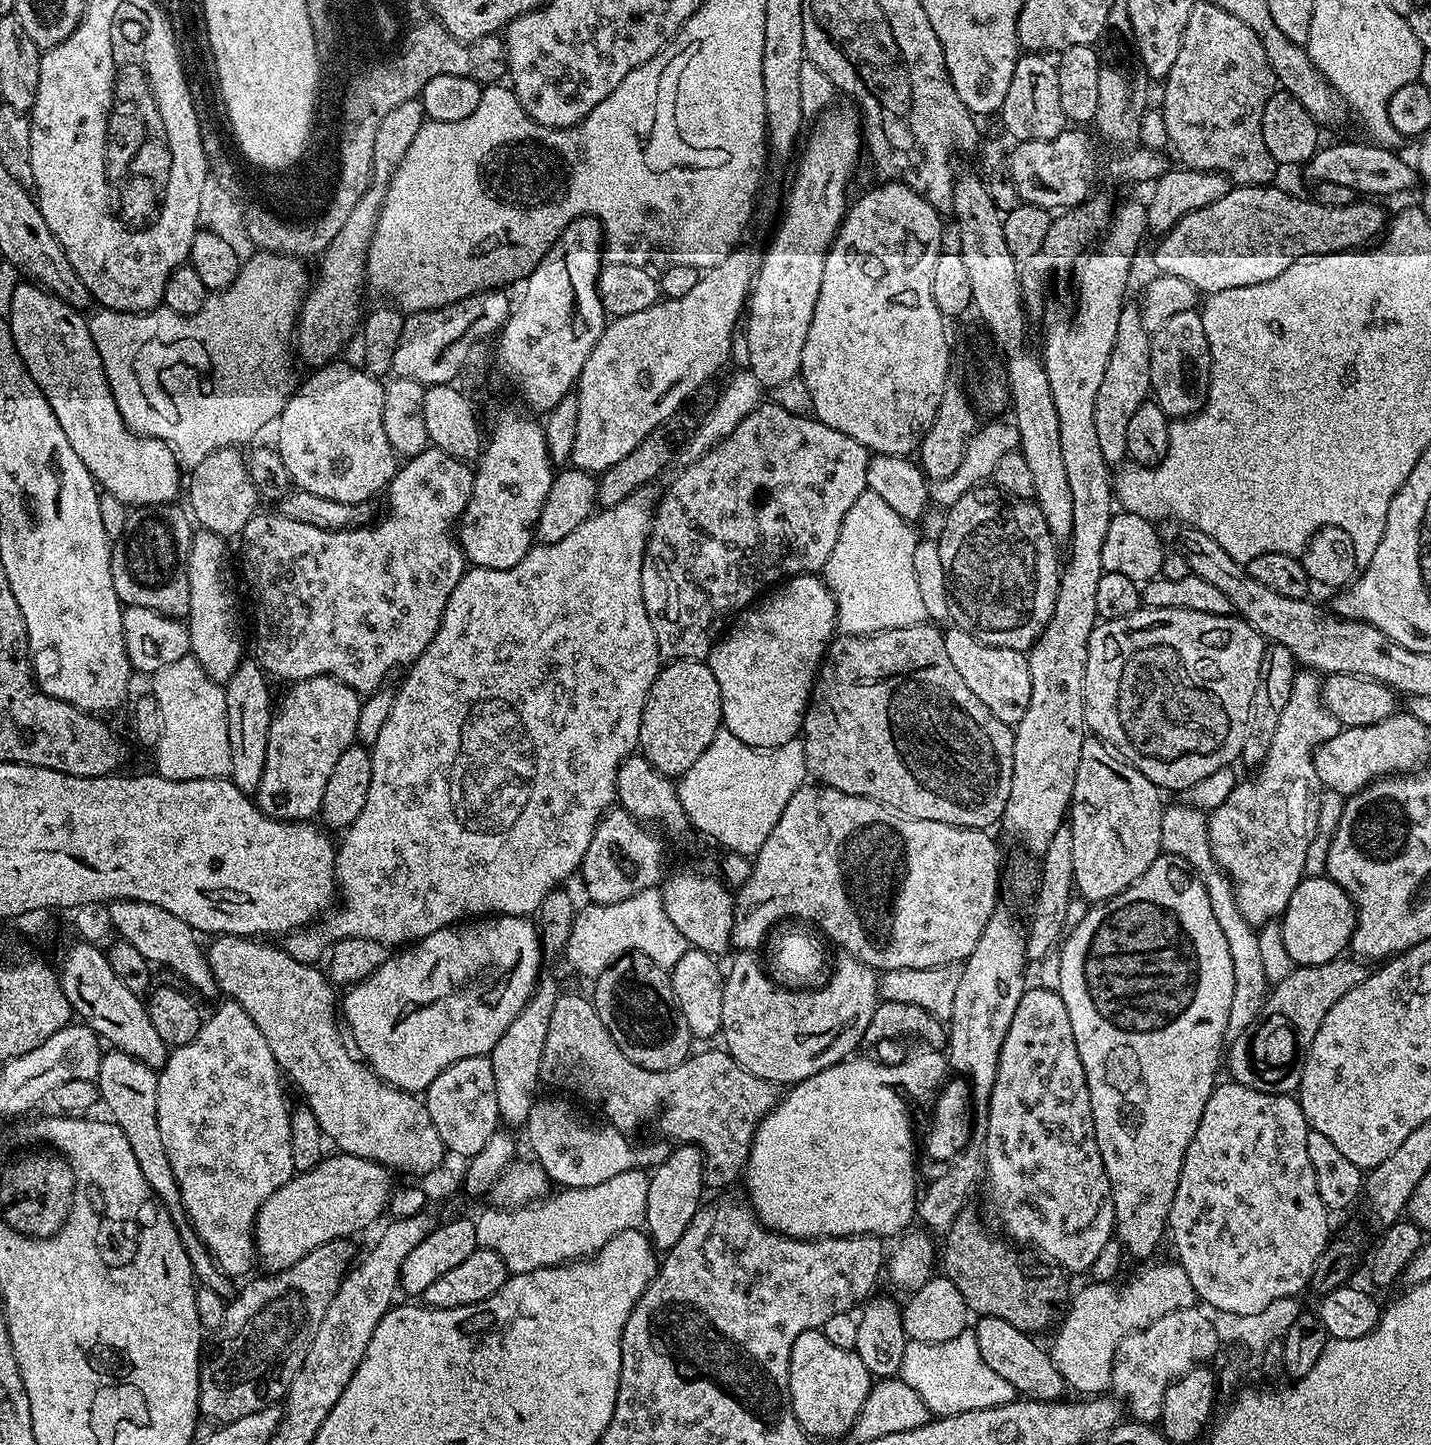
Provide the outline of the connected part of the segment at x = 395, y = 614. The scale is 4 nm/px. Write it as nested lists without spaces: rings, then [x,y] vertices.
[[[430,446],[422,454],[405,459],[397,467],[396,477],[389,482],[386,489],[388,517],[380,521],[377,519],[371,526],[343,528],[335,532],[320,530],[318,526],[306,526],[306,522],[294,522],[279,514],[257,514],[250,522],[246,522],[243,532],[238,537],[240,560],[244,563],[244,580],[248,583],[249,594],[252,595],[252,616],[256,619],[256,648],[260,651],[258,660],[265,673],[273,677],[281,676],[282,679],[288,680],[287,682],[309,680],[315,676],[333,676],[335,680],[342,681],[355,692],[371,694],[385,687],[384,679],[395,668],[404,670],[411,666],[424,653],[426,646],[430,646],[434,634],[440,629],[440,620],[450,602],[450,596],[454,594],[454,588],[458,586],[466,571],[464,549],[460,547],[454,529],[470,502],[473,475],[473,469],[465,461],[455,460],[453,456],[447,456],[441,448]]]

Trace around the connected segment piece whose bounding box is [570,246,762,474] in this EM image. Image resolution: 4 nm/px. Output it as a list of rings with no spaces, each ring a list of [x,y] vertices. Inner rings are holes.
[[[737,246],[725,260],[707,269],[698,286],[686,293],[686,298],[664,300],[646,310],[638,310],[638,314],[615,317],[605,327],[602,338],[598,338],[594,350],[590,350],[590,358],[586,358],[586,366],[582,366],[582,374],[576,379],[578,434],[574,434],[571,467],[593,474],[605,472],[614,462],[626,458],[646,434],[681,411],[688,396],[694,395],[724,363],[729,363],[732,342],[737,335],[736,323],[739,320],[741,323],[762,259],[759,251],[751,252],[744,247]]]

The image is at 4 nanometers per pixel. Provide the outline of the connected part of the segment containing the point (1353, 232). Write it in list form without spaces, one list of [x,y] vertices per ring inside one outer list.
[[[1233,186],[1214,203],[1186,214],[1169,232],[1159,237],[1156,264],[1160,268],[1157,269],[1163,274],[1174,274],[1174,278],[1186,278],[1186,282],[1193,284],[1201,294],[1211,294],[1270,282],[1270,278],[1278,278],[1282,270],[1307,256],[1367,249],[1385,231],[1386,216],[1384,220],[1383,210],[1376,205],[1379,203],[1371,199],[1358,198],[1352,204],[1321,204],[1315,199],[1291,196],[1276,187]]]

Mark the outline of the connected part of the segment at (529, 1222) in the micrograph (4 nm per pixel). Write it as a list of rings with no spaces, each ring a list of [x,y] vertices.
[[[642,1168],[614,1174],[614,1178],[598,1182],[598,1186],[556,1190],[537,1203],[519,1208],[488,1206],[481,1216],[475,1217],[477,1245],[494,1250],[512,1274],[590,1257],[606,1246],[614,1234],[644,1224],[650,1176]]]

